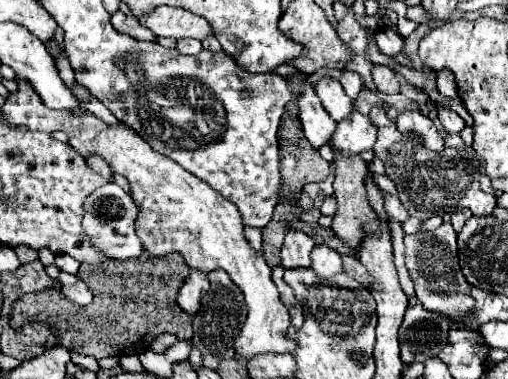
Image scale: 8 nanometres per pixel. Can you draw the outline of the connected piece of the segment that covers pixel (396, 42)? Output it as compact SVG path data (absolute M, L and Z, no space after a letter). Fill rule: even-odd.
M381 28L375 32L377 48L387 56L397 56L405 50L405 38L395 28Z

